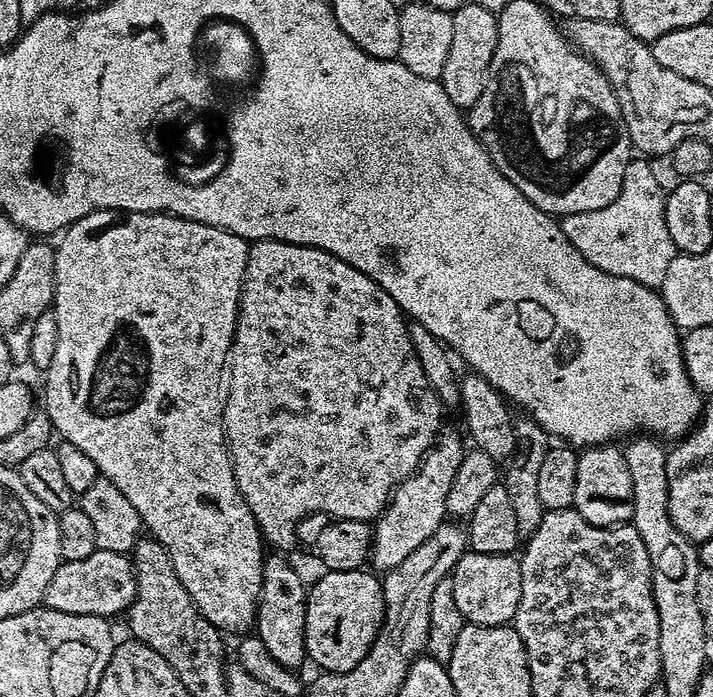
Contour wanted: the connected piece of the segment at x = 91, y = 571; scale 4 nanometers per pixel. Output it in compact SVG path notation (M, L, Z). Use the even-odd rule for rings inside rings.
M98 550L90 558L78 562L61 562L46 586L42 604L45 608L62 610L66 614L94 614L113 618L127 613L136 597L136 573L132 571L132 561L125 554L114 554L110 550Z

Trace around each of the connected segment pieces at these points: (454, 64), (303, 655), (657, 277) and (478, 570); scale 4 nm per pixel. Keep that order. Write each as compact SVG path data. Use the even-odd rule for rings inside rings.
M462 6L452 13L454 38L450 41L450 54L446 54L446 70L442 70L439 82L446 90L446 98L454 106L467 110L478 102L490 70L490 58L498 46L497 13L486 10L486 6Z
M268 554L262 566L262 590L256 607L254 634L262 638L266 651L282 666L293 670L303 669L308 660L306 650L306 606L309 589L304 588L304 580L296 573L294 565L284 554Z
M644 158L633 159L626 170L626 178L618 198L610 202L602 210L586 210L582 214L570 214L560 220L560 229L566 234L566 238L598 270L606 274L614 274L622 278L634 278L642 282L648 288L659 289L660 284L666 278L666 270L670 270L670 262L678 255L674 246L674 238L670 238L670 229L666 226L666 210L664 198L666 188L660 185L656 172Z
M467 551L450 573L454 586L454 603L462 610L462 618L469 624L498 628L515 621L518 602L522 598L521 561L512 554L482 554Z

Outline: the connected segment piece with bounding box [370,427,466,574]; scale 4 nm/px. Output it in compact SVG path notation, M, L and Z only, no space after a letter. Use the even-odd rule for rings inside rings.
M445 427L436 437L436 443L425 454L420 467L392 493L388 507L381 516L376 517L372 528L370 564L377 573L383 574L398 566L398 562L418 550L418 546L422 546L422 542L426 542L426 538L438 530L438 526L446 523L446 497L454 483L454 474L458 474L458 466L462 466L465 451L466 445L460 441L459 434Z

